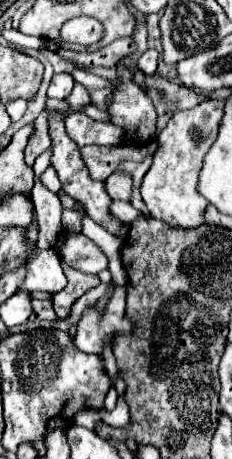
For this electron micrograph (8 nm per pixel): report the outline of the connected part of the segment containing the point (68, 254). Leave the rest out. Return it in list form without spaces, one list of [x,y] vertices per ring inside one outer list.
[[[63,233],[55,245],[55,251],[61,261],[73,269],[81,269],[83,273],[97,275],[99,271],[107,269],[105,253],[81,233]]]

